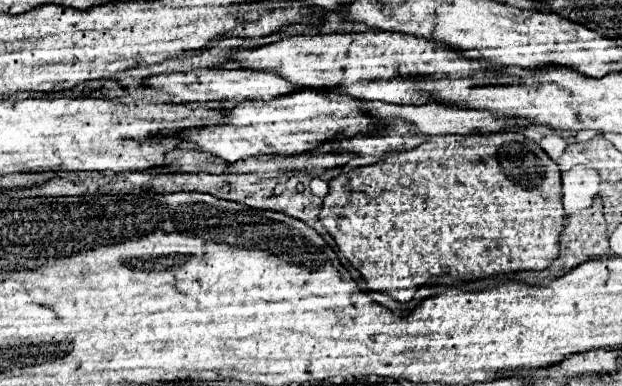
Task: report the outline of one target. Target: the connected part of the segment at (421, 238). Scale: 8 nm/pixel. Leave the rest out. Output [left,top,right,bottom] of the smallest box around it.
[320,132,564,290]

